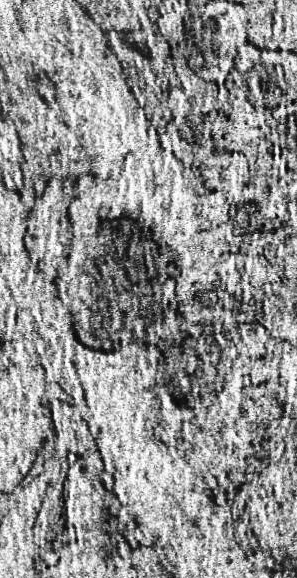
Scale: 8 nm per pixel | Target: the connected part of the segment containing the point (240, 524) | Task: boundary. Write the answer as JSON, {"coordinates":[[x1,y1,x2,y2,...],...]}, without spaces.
{"coordinates":[[237,519,235,525,233,525,233,531,235,531,235,537,237,537,239,545,243,547,243,551,249,557,259,551,259,539,257,539,257,535,255,535,255,531,249,523,245,523,243,519]]}

